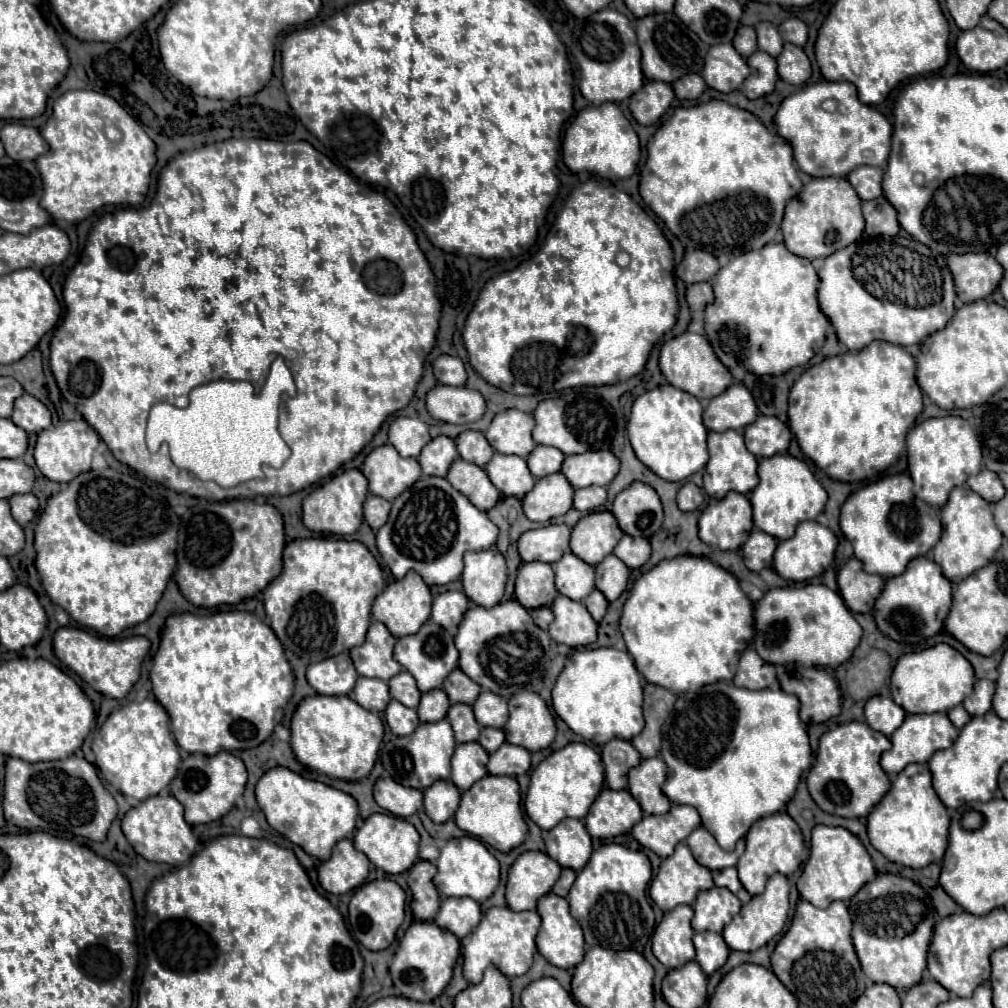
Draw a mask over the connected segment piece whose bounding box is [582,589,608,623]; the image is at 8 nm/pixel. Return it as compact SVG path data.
M594 589L582 603L584 603L584 607L588 609L588 613L592 615L592 619L600 623L602 617L604 617L604 613L606 613L606 609L608 609L608 601L606 601L606 597L604 597L598 589Z

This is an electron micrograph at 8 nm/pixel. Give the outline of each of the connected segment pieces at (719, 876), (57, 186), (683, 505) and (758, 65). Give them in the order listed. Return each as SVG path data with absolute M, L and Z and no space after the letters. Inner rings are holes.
M734 867L714 871L712 877L714 877L714 885L716 885L716 887L726 887L728 891L738 893L738 889L740 889L740 879L738 879L738 873L736 873Z
M68 91L68 93L60 95L60 97L54 101L52 117L46 121L46 125L42 127L40 133L42 133L42 137L46 139L46 143L50 145L50 151L44 153L44 155L40 155L40 157L36 159L36 167L38 167L40 175L42 175L42 185L44 185L44 193L42 193L42 199L40 199L40 207L46 209L54 221L62 219L62 221L68 221L68 223L80 223L80 221L84 221L88 215L92 215L98 207L104 207L104 205L134 205L134 207L136 207L136 205L144 203L144 199L146 199L146 195L148 195L148 189L150 189L150 171L152 171L152 167L156 165L156 145L154 145L154 141L146 135L146 131L122 109L122 105L120 105L118 101L114 101L112 97L108 97L108 95L104 95L104 93L96 93L96 91ZM110 129L116 129L116 131L120 133L120 137L116 139L116 137L106 135L106 133L110 133Z
M694 483L682 485L682 489L678 491L678 507L682 511L696 511L702 503L704 503L704 497Z
M756 51L754 55L750 55L746 59L746 63L752 71L750 71L746 83L742 85L742 93L748 99L758 99L758 97L764 97L764 95L772 93L774 85L776 85L776 79L778 79L776 61L768 53Z

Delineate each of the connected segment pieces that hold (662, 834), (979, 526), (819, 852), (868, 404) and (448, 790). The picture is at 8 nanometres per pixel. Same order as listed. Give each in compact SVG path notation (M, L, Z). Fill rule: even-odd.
M672 805L666 815L642 817L642 821L632 827L632 835L644 849L650 849L664 859L672 855L674 847L684 841L698 825L700 815L694 807Z
M966 485L956 487L950 493L948 503L942 507L942 537L934 547L934 561L940 565L946 579L958 583L966 575L972 575L986 563L990 563L1002 543L1002 531L994 525L990 505L976 493L968 491Z
M816 825L812 829L810 857L796 883L800 897L804 901L810 901L816 907L828 907L832 901L852 899L860 891L860 887L874 877L876 877L874 863L856 835L852 835L844 827Z
M874 341L862 351L828 357L806 369L790 389L788 423L802 453L828 477L844 483L874 479L886 471L906 449L906 433L922 413L922 389L916 383L916 361L900 345Z
M438 781L424 789L424 811L434 823L446 823L458 809L460 791L450 781Z

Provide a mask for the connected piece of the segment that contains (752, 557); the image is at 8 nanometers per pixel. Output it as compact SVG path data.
M754 529L742 547L742 557L750 571L760 571L764 567L772 567L774 551L776 551L776 539L760 529Z

